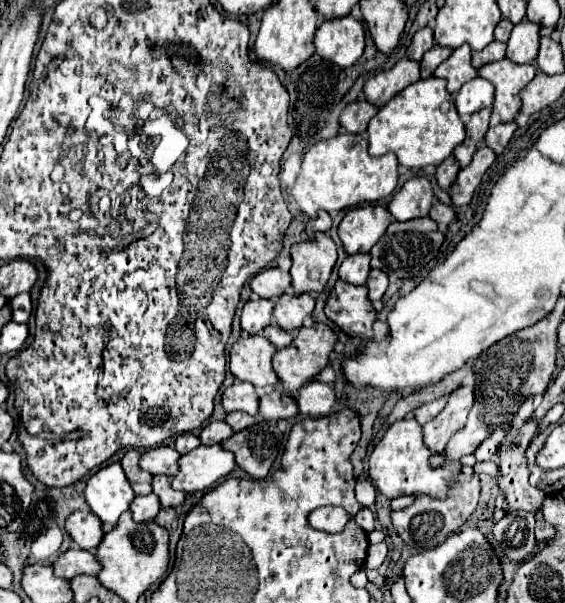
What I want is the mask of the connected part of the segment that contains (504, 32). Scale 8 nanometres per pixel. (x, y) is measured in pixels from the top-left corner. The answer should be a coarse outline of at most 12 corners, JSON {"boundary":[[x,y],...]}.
{"boundary":[[500,20],[494,36],[500,42],[508,42],[512,22]]}

